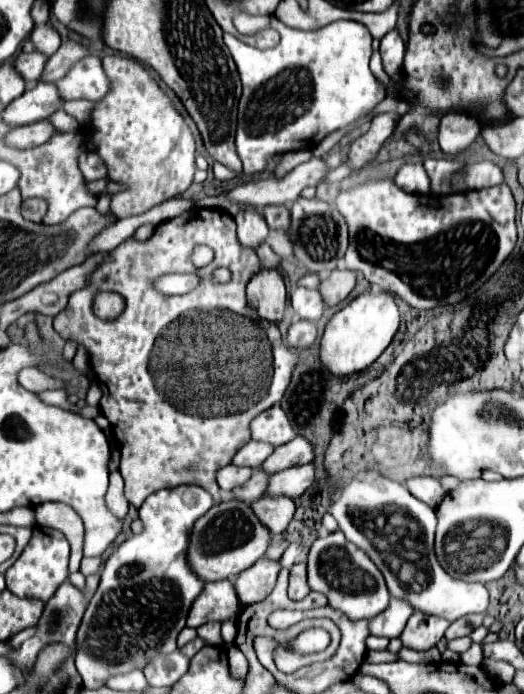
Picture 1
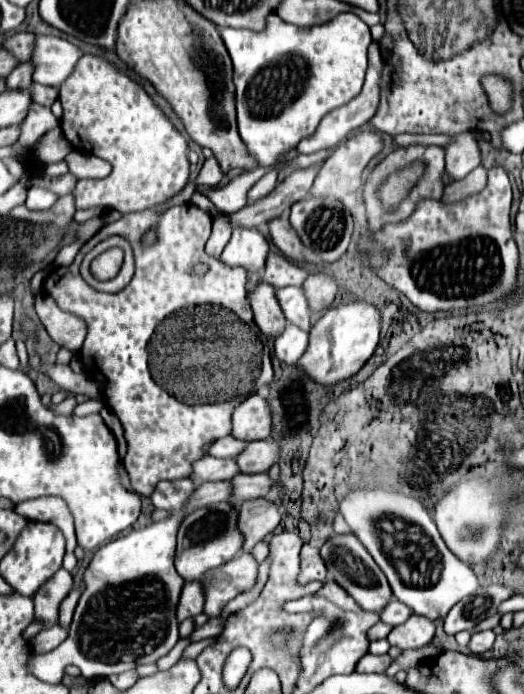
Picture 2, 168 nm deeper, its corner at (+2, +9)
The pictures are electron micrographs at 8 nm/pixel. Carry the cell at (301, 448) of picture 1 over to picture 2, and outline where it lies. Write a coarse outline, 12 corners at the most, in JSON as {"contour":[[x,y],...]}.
{"contour":[[252,441],[238,455],[242,473],[280,463],[278,443]]}

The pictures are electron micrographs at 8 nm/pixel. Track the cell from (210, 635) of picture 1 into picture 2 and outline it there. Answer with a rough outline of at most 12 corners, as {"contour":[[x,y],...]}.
{"contour":[[250,553],[208,571],[204,613],[256,585],[258,561]]}

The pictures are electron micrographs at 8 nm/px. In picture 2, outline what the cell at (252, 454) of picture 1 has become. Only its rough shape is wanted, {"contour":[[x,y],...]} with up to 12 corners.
{"contour":[[228,435],[212,443],[208,453],[234,459],[244,451],[246,441]]}

